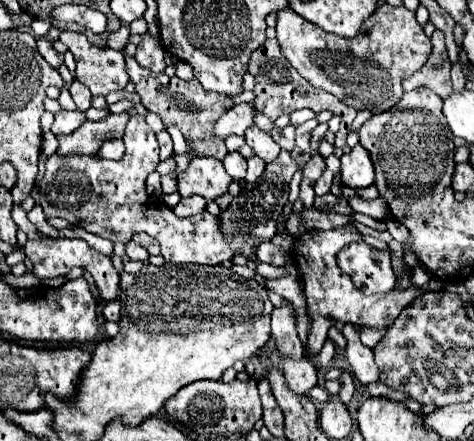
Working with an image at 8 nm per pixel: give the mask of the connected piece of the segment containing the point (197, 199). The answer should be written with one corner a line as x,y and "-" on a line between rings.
190,196
190,198
182,198
174,208
174,214
176,216
194,216
194,214
200,214
206,210
206,200
202,196

